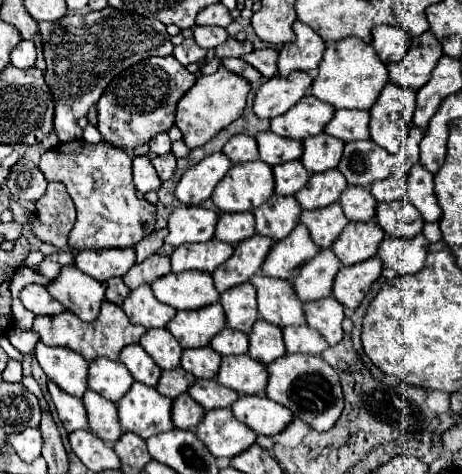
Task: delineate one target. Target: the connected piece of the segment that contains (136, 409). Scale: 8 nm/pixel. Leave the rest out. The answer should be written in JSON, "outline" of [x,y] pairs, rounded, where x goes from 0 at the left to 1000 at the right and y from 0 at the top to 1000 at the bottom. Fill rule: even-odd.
{"outline":[[[288,808],[279,829],[253,850],[258,888],[271,909],[310,926],[374,905],[370,842],[310,808]]]}

